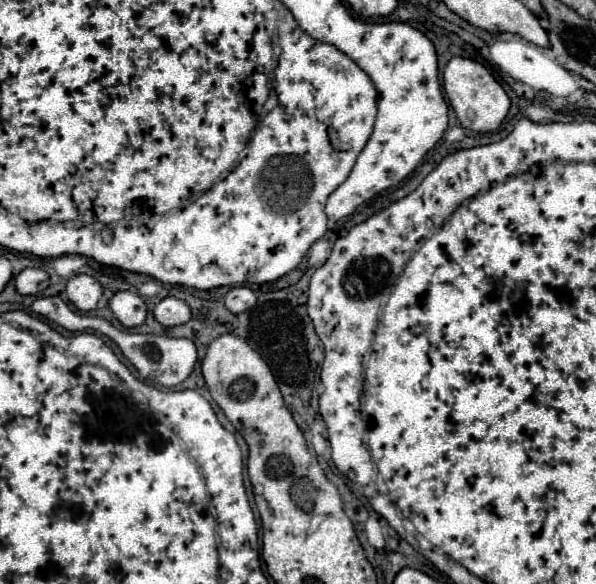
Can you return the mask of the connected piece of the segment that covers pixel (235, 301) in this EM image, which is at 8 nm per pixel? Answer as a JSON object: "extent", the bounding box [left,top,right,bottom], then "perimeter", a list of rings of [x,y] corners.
{"extent":[225,286,257,314],"perimeter":[[[237,286],[237,288],[231,288],[227,294],[225,294],[225,306],[233,312],[233,314],[239,314],[239,312],[245,312],[249,308],[253,308],[257,302],[257,296],[251,288],[247,286]]]}

